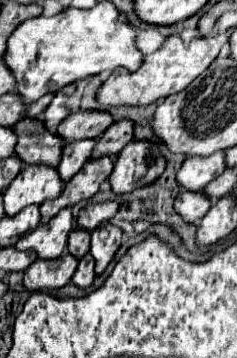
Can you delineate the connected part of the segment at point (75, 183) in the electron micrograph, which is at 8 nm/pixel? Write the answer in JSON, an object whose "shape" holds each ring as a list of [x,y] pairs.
{"shape":[[[110,157],[86,161],[86,165],[66,183],[66,187],[62,189],[58,199],[44,201],[40,205],[40,223],[44,225],[46,221],[50,221],[60,209],[72,207],[78,201],[90,199],[92,195],[96,195],[100,183],[106,181],[110,173],[112,173],[112,159]]]}

